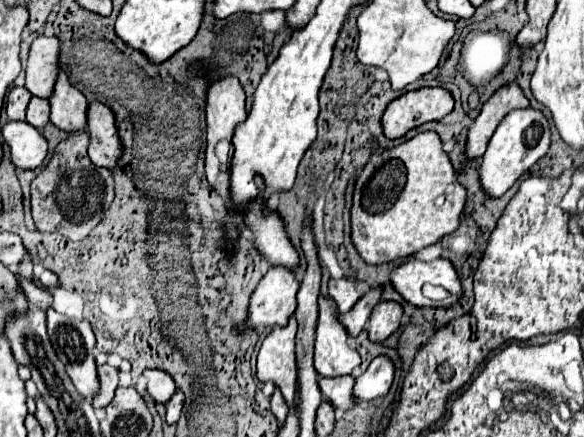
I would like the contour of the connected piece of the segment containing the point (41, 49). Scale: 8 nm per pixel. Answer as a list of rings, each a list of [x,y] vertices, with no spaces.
[[[40,36],[32,42],[26,62],[26,88],[32,96],[48,98],[54,90],[58,74],[58,52],[60,40],[56,36]]]

